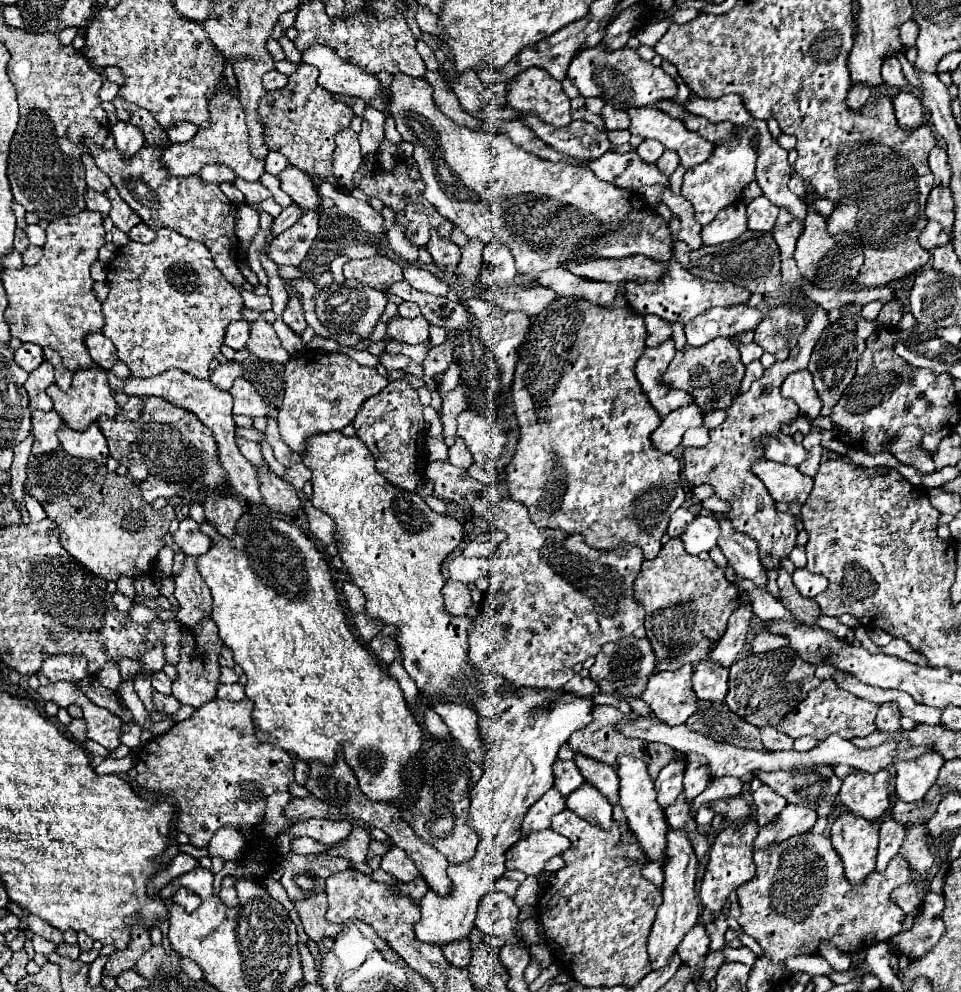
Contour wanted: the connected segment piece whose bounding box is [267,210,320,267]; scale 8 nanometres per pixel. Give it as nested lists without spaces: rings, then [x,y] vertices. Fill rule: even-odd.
[[[305,211],[303,217],[277,235],[269,247],[269,259],[273,259],[277,265],[299,265],[303,257],[307,255],[311,243],[315,241],[319,233],[320,211]]]

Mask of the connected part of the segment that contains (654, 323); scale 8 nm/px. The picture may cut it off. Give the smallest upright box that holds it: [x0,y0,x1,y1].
[643,315,671,347]

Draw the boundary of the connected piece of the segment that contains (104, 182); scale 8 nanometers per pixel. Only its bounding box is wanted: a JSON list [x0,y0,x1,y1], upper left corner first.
[81,153,111,193]

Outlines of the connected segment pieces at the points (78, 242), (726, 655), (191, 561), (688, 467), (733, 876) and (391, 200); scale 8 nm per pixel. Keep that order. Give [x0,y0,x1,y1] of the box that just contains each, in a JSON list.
[[1,209,105,371],[709,601,753,669],[175,557,213,627],[683,305,827,569],[699,821,759,953],[354,157,453,247]]

